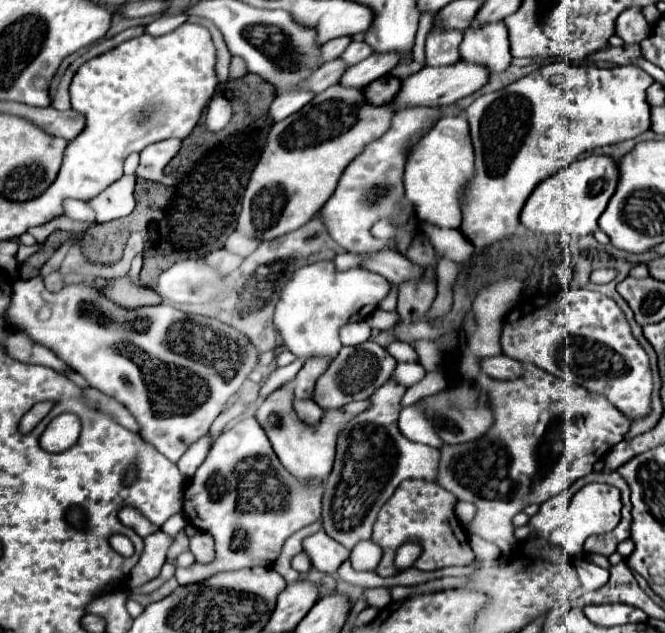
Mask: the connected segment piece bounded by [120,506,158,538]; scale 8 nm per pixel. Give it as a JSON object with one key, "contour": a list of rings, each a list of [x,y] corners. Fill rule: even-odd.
{"contour":[[[131,506],[122,508],[122,512],[120,512],[120,522],[126,524],[126,526],[130,526],[130,528],[134,528],[142,538],[146,538],[146,536],[150,536],[150,534],[154,534],[154,532],[158,530],[156,524],[148,522],[138,510]]]}

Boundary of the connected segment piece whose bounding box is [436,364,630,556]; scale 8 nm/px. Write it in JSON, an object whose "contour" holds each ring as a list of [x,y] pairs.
{"contour":[[[534,364],[524,366],[526,376],[520,380],[494,380],[486,374],[478,374],[474,382],[484,388],[490,398],[490,408],[494,416],[492,428],[472,444],[444,444],[440,448],[438,476],[436,484],[452,492],[458,500],[472,502],[478,508],[478,516],[468,524],[468,532],[476,534],[488,542],[494,542],[504,556],[508,556],[518,540],[514,538],[512,516],[522,512],[528,504],[542,504],[548,498],[566,490],[574,480],[592,472],[592,464],[602,460],[612,444],[620,442],[630,428],[628,416],[620,416],[604,396],[588,392],[578,384],[560,380]]]}

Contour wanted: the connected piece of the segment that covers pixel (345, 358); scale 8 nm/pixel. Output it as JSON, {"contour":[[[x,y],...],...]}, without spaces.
{"contour":[[[368,340],[358,346],[344,346],[338,356],[330,362],[328,370],[316,380],[316,388],[312,392],[312,400],[320,404],[322,410],[326,408],[342,408],[348,402],[370,398],[374,390],[378,390],[394,372],[396,360],[382,348],[380,344]]]}

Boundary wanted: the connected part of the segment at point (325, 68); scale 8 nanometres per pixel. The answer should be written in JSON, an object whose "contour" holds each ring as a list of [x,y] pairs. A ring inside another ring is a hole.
{"contour":[[[338,58],[332,62],[326,62],[308,80],[304,80],[304,84],[300,84],[300,88],[308,88],[310,92],[318,94],[318,92],[330,88],[332,84],[338,84],[338,80],[340,80],[338,76],[342,76],[344,70],[346,70],[346,66]]]}

